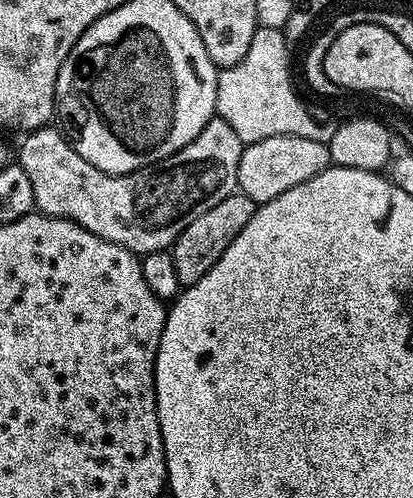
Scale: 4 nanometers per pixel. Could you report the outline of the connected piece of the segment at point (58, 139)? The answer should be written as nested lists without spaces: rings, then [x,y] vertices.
[[[51,129],[30,131],[19,146],[17,165],[25,168],[25,176],[29,176],[29,184],[33,184],[35,210],[54,218],[69,218],[93,232],[93,236],[101,236],[101,240],[109,240],[140,256],[167,250],[197,216],[209,212],[209,208],[221,204],[225,196],[239,190],[237,164],[229,166],[213,158],[203,158],[185,160],[163,174],[153,172],[139,176],[135,170],[119,174],[117,194],[117,182],[107,180],[109,176],[105,176],[101,168],[93,168],[89,160],[81,160],[66,137],[58,129]]]

